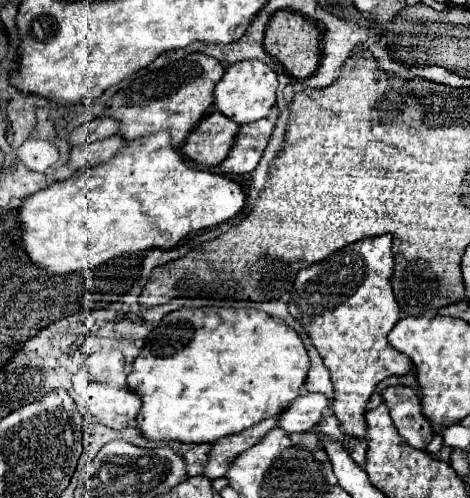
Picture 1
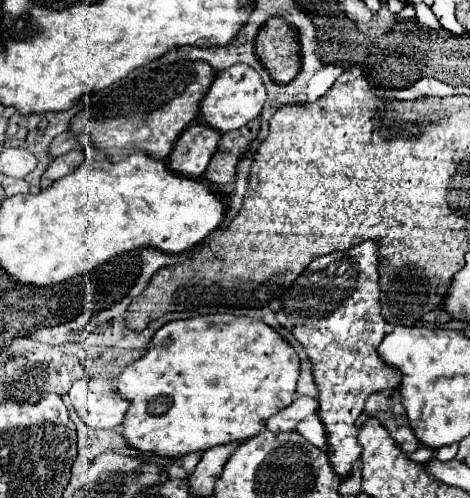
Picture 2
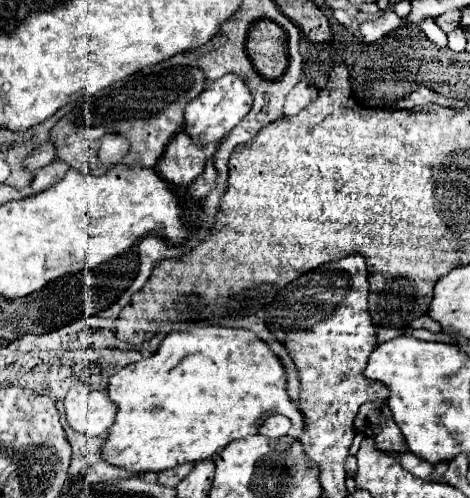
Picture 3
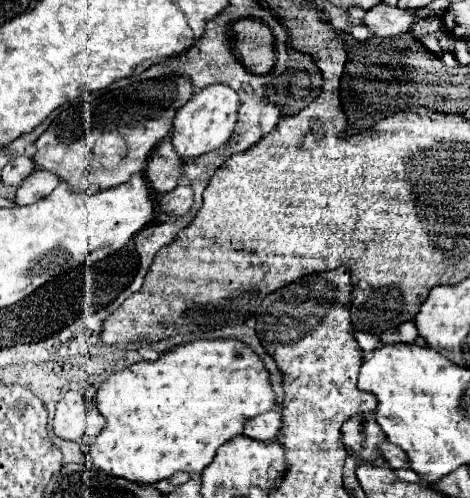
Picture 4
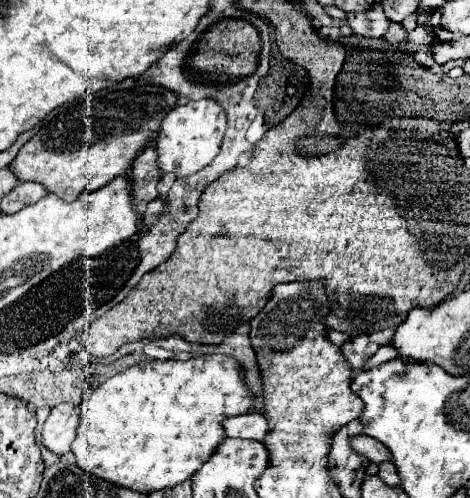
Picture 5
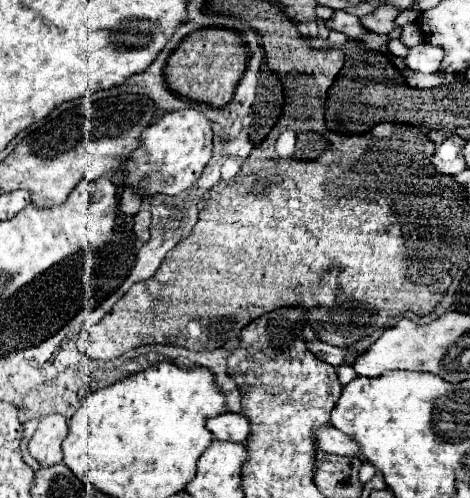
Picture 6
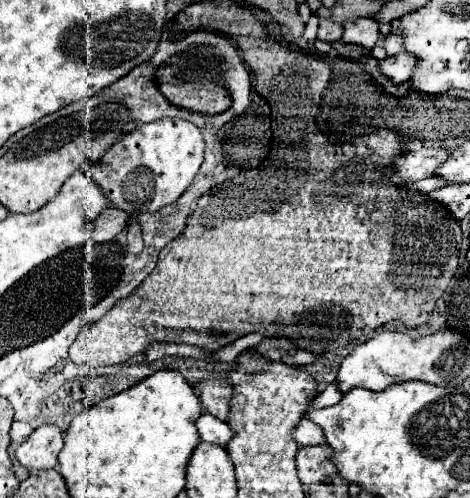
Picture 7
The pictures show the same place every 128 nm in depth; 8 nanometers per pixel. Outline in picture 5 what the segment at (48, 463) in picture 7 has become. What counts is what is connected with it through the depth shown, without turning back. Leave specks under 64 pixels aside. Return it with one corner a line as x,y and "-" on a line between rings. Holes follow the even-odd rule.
72,404
54,406
42,428
42,446
60,456
68,454
70,444
76,436
78,422
80,422
78,406

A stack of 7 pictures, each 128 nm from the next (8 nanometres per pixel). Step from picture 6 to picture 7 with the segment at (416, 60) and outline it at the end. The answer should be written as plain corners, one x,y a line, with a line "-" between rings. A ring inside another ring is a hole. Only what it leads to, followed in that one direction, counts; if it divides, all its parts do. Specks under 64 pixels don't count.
400,52
392,58
384,58
378,62
380,66
380,72
392,82
392,84
400,84
400,82
408,82
410,78
410,72
414,70
416,66
416,58
412,54
406,54
406,52

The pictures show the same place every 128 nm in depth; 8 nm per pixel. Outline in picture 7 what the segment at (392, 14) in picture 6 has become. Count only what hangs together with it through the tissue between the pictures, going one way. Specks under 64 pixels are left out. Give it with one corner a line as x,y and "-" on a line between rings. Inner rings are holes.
356,18
344,24
344,32
340,42
344,44
356,44
362,46
366,50
374,48
376,40
378,40
378,22
372,18

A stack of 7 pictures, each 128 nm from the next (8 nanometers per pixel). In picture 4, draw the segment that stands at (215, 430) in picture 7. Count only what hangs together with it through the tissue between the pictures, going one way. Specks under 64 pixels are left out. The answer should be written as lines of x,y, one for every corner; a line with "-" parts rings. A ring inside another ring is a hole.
270,410
270,412
264,412
264,414
254,416
252,420
248,420
248,424
244,424
242,434
252,438
252,440
274,440
280,426
282,426
280,414

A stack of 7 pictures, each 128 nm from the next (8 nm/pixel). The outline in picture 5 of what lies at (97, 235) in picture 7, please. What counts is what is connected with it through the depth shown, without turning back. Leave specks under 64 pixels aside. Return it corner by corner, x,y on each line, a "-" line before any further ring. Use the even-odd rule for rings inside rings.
148,146
134,160
132,170
130,170
132,198
136,202
152,202
158,198
156,184
160,180
160,172
156,168
158,168
156,166
156,150
152,146

